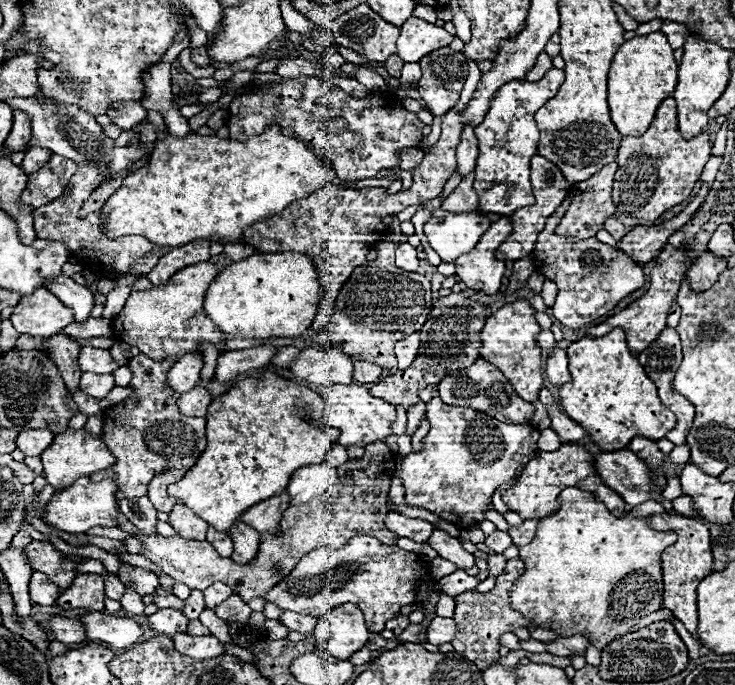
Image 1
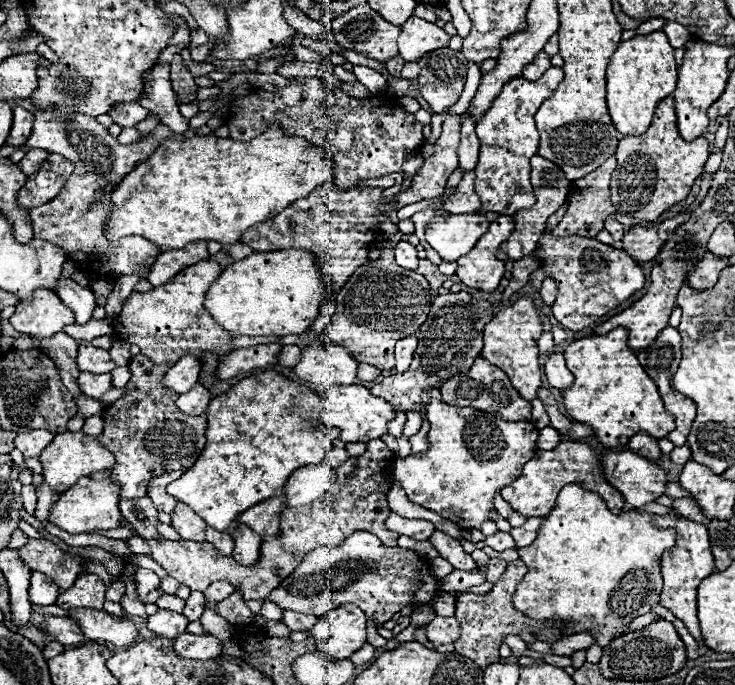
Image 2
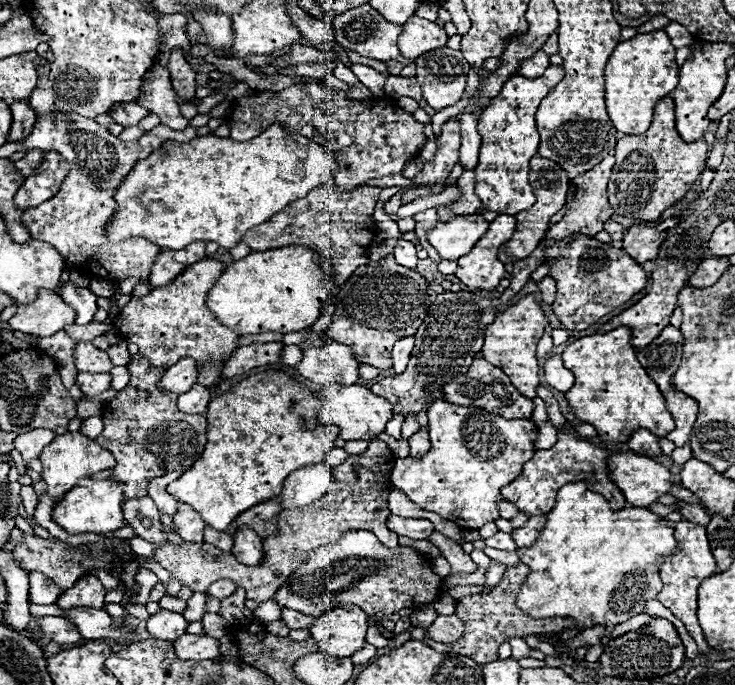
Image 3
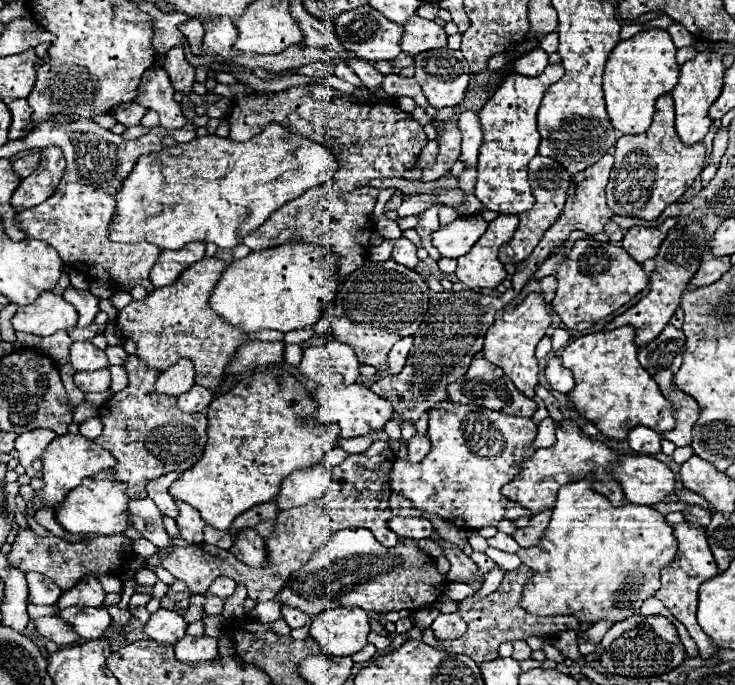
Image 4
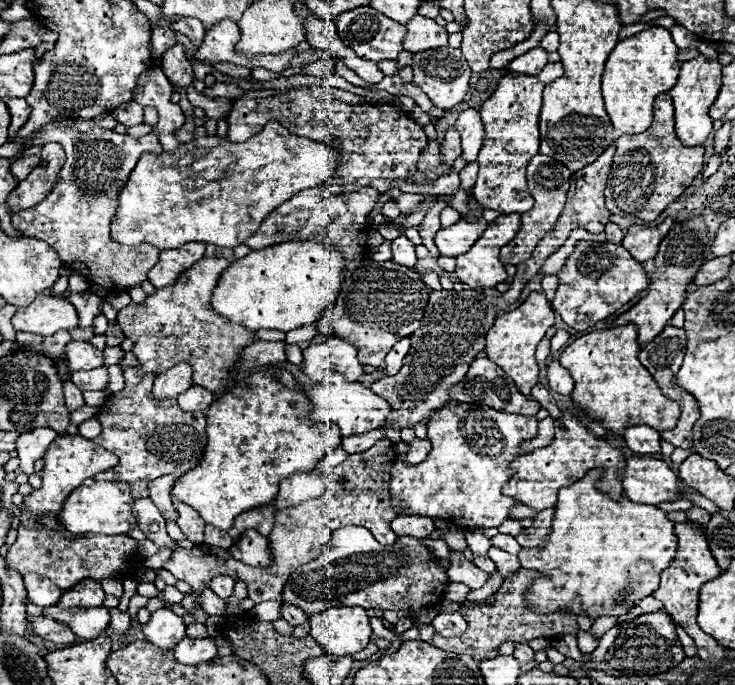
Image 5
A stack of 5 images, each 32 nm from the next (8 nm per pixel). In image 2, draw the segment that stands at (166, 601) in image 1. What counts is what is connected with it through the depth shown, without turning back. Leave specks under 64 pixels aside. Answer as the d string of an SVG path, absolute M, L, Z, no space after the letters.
M162 594L158 600L156 600L156 604L160 606L160 608L164 608L164 610L174 610L174 612L182 612L185 607L185 601L180 600L178 596L170 596L170 594Z

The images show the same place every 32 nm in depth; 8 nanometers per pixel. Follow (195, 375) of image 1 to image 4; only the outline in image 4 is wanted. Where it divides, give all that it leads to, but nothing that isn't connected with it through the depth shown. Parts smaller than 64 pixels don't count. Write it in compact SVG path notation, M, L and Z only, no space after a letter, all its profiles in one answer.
M182 360L158 376L154 392L158 396L180 396L182 392L190 390L190 386L194 386L194 366L190 360Z

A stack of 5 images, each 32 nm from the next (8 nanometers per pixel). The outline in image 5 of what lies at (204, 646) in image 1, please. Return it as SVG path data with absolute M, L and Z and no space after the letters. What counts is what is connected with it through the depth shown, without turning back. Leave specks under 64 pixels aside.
M182 638L182 642L178 642L172 650L174 654L174 660L178 664L200 664L200 662L206 662L206 660L212 660L216 656L216 644L212 638L204 638L204 640L198 640L198 638Z

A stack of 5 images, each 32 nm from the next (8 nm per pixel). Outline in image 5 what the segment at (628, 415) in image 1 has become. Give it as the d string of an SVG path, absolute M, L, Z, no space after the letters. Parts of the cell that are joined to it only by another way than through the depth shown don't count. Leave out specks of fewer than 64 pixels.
M624 324L624 326L614 326L614 328L604 328L604 330L596 330L590 332L578 340L574 340L570 346L564 348L564 352L560 354L560 364L570 370L572 378L574 378L574 392L572 392L572 400L588 412L590 418L594 420L602 420L604 428L610 430L610 434L614 436L624 436L624 428L626 426L636 426L636 424L646 424L654 430L670 430L676 426L676 420L680 416L680 406L678 402L666 398L662 394L662 390L658 388L658 384L654 382L654 378L650 376L650 372L640 364L638 354L640 354L640 344L638 344L638 328L634 324Z

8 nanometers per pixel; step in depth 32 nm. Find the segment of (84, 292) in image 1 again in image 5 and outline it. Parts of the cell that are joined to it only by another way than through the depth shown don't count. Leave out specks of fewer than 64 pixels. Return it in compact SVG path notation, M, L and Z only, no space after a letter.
M90 292L68 294L66 300L68 300L70 304L74 304L78 316L80 316L78 328L88 328L88 326L92 326L92 320L102 312L102 304L104 304L104 298L100 298L100 296L96 296L96 294L90 294Z

